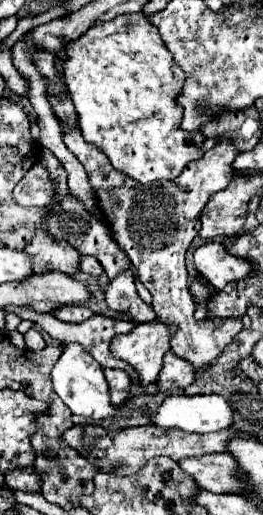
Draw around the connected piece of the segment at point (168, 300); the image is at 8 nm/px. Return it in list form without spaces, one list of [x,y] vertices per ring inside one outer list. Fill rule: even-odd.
[[[29,48],[27,54],[31,56],[33,64],[39,68],[39,74],[43,76],[47,84],[47,100],[55,112],[55,116],[61,120],[63,142],[65,146],[79,158],[83,164],[89,182],[95,190],[99,210],[103,210],[103,216],[107,224],[111,224],[111,232],[115,234],[117,244],[127,252],[133,268],[137,270],[137,278],[143,282],[143,286],[153,296],[153,310],[161,318],[161,322],[169,326],[177,326],[177,332],[171,336],[171,350],[193,364],[195,372],[207,368],[219,352],[223,352],[223,346],[227,346],[237,332],[243,328],[239,318],[229,318],[221,328],[215,328],[211,320],[197,322],[193,318],[193,296],[187,288],[187,268],[185,268],[185,252],[191,244],[191,240],[201,230],[199,214],[207,206],[207,200],[211,194],[223,190],[233,176],[231,162],[239,152],[235,152],[235,146],[229,140],[221,140],[215,144],[209,152],[205,152],[199,160],[193,160],[183,168],[183,172],[173,180],[163,180],[155,184],[139,184],[137,180],[131,180],[127,174],[115,170],[107,156],[99,152],[93,144],[87,144],[79,132],[79,118],[75,112],[75,106],[71,102],[71,96],[65,88],[65,82],[61,80],[61,74],[57,72],[57,56],[53,52],[43,52],[41,48]],[[51,84],[57,84],[61,88],[61,94],[53,94],[49,90]]]

